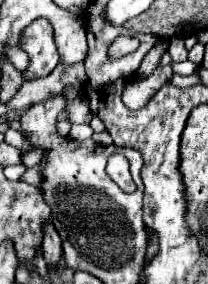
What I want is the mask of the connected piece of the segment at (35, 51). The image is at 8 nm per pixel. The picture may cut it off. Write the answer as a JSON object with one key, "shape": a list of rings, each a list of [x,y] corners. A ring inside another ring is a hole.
{"shape":[[[36,19],[24,29],[22,49],[29,57],[29,66],[22,72],[25,81],[45,77],[53,71],[58,51],[48,19]]]}

